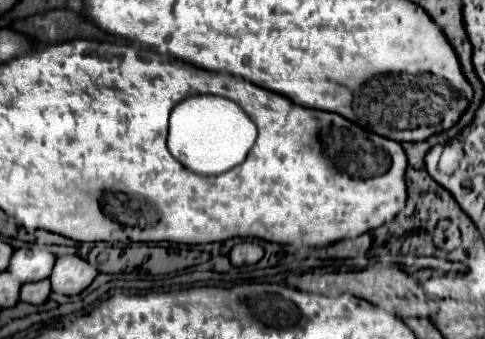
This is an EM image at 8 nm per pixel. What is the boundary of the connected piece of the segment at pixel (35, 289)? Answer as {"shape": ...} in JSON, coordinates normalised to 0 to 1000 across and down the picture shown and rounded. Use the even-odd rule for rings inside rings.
{"shape":[[[78,826],[78,832],[58,832],[45,844],[41,885],[58,897],[87,897],[103,867],[103,826]]]}

